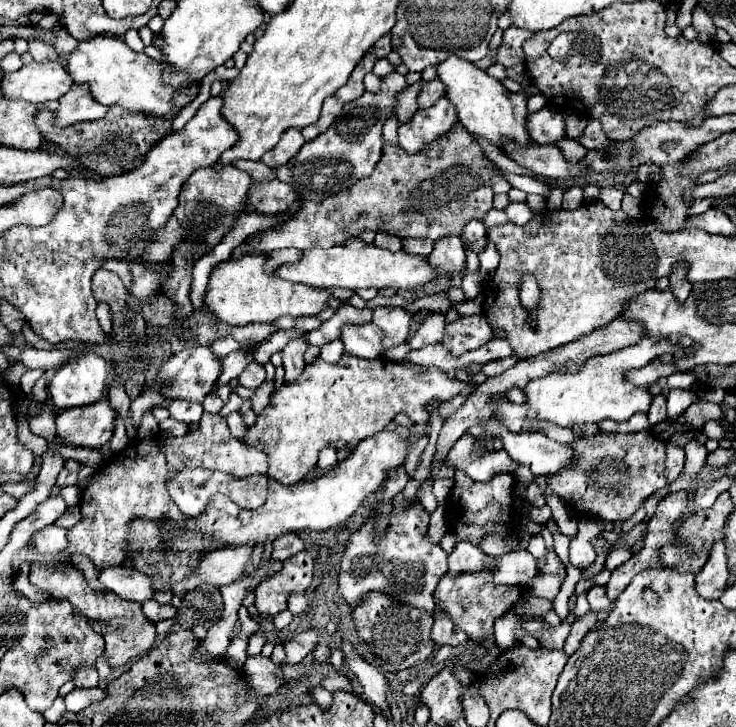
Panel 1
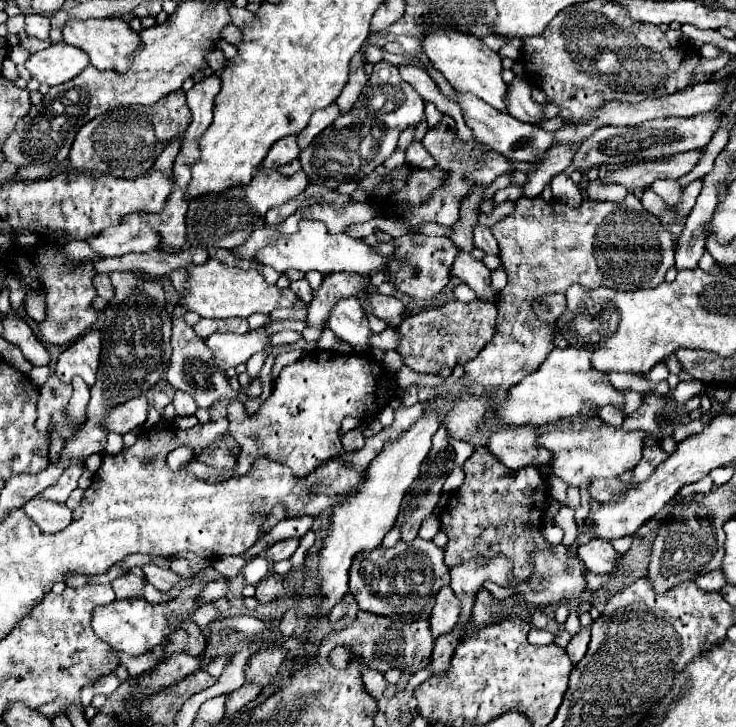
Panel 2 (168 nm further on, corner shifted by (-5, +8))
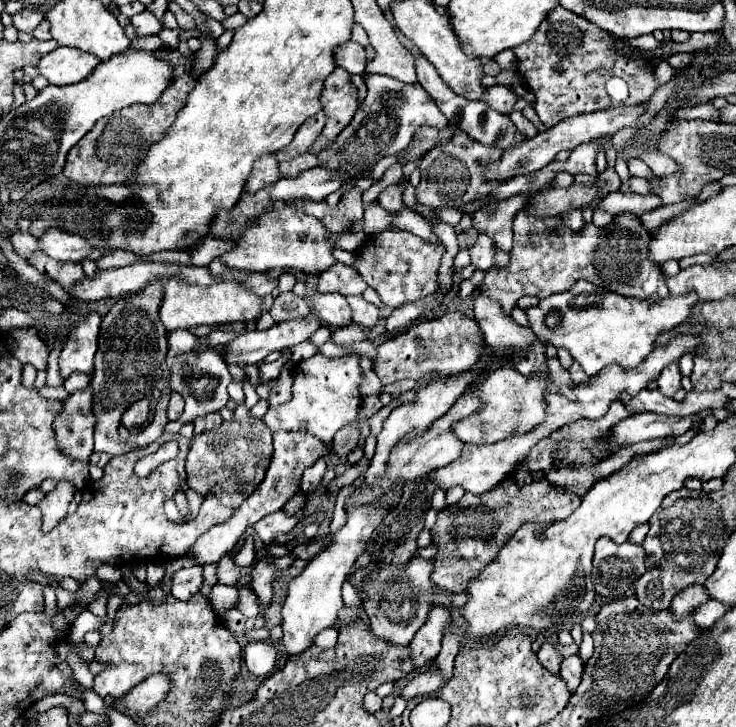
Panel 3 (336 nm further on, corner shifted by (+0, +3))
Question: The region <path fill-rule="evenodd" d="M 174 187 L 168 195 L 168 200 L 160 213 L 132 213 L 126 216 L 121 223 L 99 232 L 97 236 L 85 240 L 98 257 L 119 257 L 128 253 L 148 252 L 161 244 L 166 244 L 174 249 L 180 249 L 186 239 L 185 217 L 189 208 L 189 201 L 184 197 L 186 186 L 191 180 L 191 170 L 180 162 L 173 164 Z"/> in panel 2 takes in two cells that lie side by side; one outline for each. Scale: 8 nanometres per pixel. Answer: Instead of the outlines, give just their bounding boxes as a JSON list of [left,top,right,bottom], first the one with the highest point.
[[143,162,191,249],[85,213,162,258]]

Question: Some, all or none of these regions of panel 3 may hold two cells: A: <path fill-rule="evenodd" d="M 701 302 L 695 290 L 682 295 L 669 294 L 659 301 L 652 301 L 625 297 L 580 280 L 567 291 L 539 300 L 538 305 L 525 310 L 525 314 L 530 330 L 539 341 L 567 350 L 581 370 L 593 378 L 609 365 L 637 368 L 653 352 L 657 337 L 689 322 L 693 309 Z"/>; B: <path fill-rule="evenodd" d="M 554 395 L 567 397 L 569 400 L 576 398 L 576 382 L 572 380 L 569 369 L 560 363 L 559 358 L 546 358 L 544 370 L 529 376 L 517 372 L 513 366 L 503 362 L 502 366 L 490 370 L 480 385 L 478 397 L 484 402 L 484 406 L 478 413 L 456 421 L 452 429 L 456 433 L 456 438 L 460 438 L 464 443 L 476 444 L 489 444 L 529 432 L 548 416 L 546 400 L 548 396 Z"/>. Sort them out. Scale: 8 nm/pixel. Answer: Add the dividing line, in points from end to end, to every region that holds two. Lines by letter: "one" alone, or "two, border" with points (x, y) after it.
A: one
B: one

